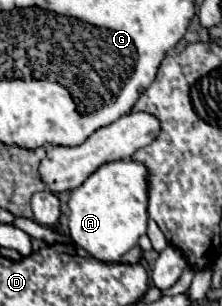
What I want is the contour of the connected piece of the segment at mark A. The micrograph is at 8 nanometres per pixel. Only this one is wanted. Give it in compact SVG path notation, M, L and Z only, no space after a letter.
M128 159L102 165L70 195L68 227L72 241L98 261L118 263L146 233L146 201L146 167L142 163Z

